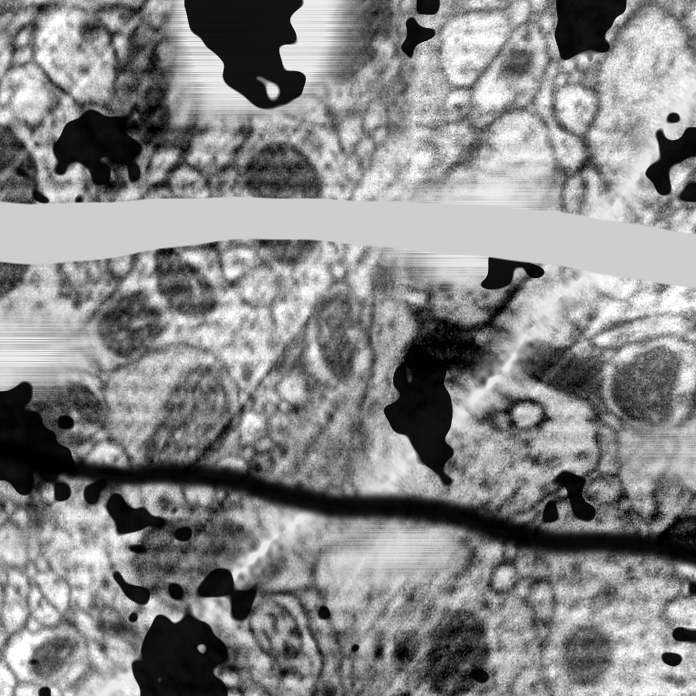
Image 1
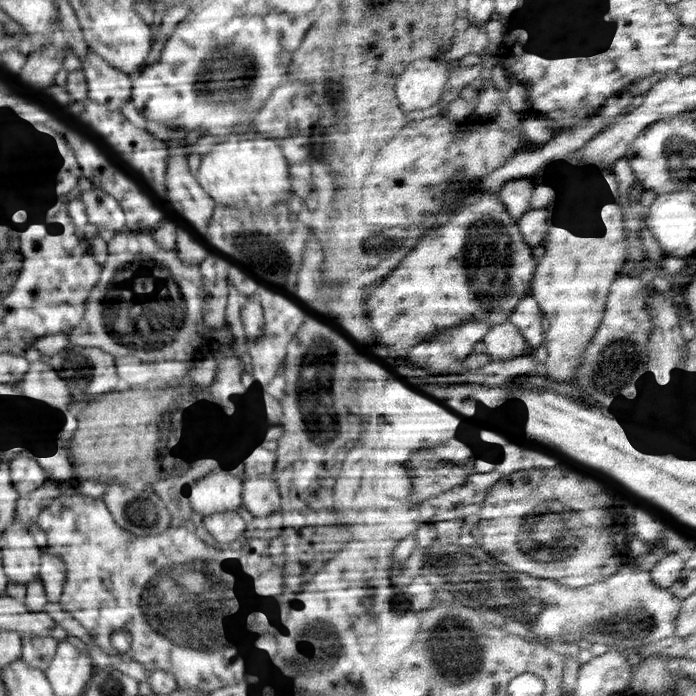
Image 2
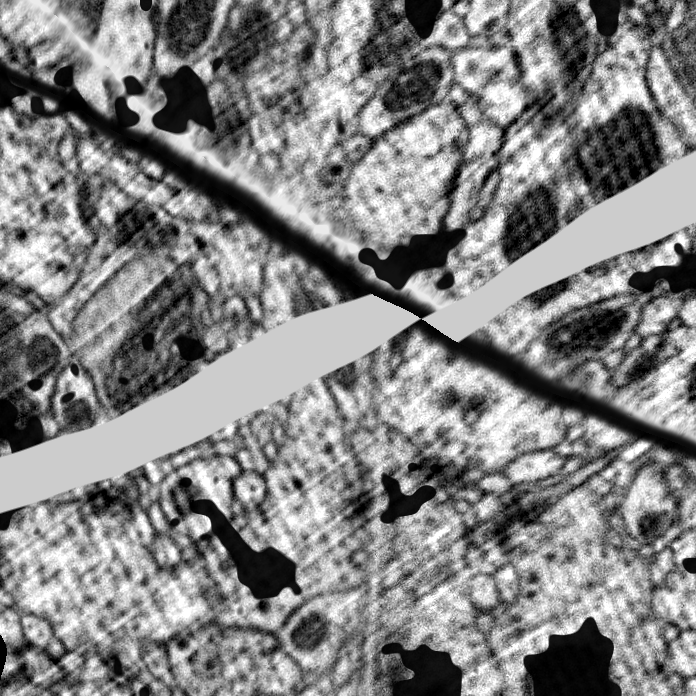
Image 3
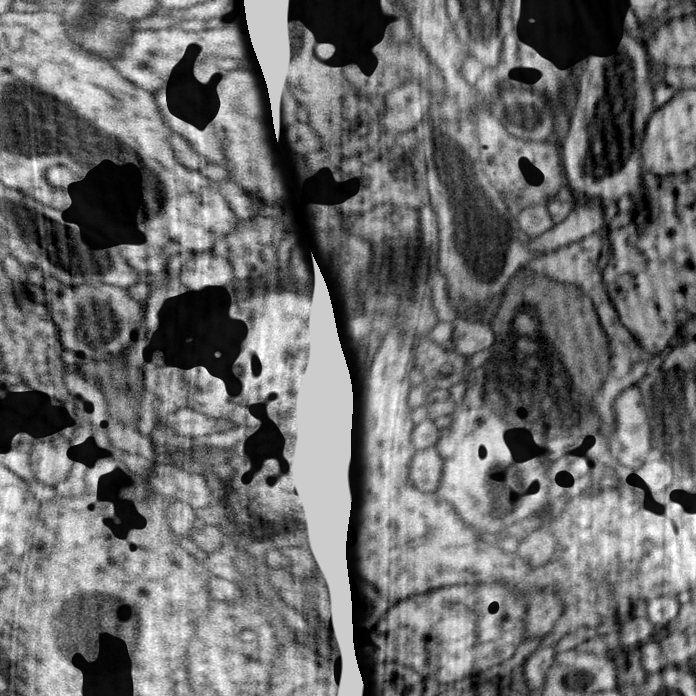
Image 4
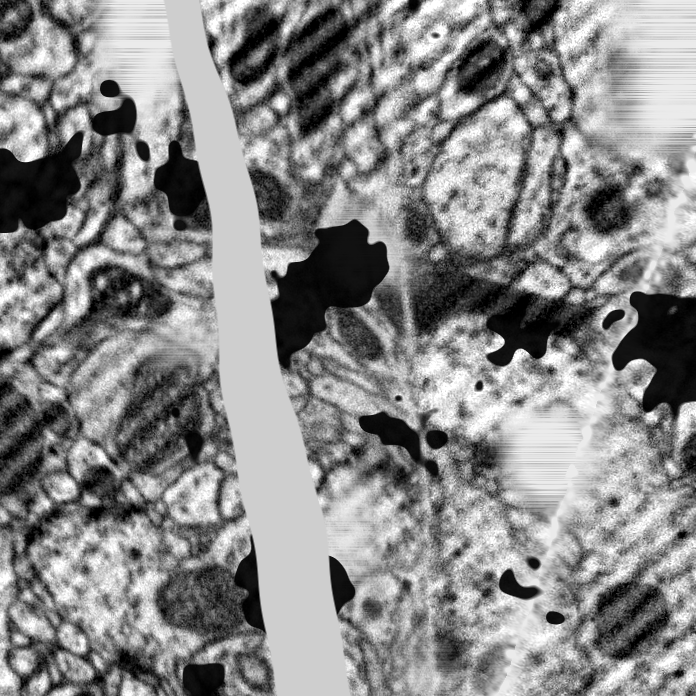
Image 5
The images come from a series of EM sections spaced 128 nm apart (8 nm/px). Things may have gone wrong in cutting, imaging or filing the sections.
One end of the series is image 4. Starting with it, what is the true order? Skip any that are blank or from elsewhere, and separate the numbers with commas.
4, 3, 5, 1, 2

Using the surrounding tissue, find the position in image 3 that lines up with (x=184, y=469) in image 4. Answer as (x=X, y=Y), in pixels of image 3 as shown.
(x=512, y=512)

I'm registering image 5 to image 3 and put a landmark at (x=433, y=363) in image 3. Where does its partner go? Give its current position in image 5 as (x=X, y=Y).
(x=462, y=353)

